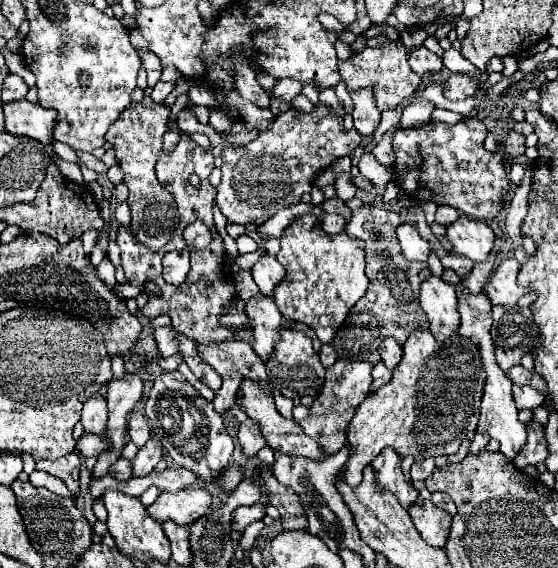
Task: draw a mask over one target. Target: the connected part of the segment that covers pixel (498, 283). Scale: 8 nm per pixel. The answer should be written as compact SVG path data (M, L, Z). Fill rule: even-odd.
M505 258L499 264L499 268L485 286L485 294L489 296L491 304L515 306L517 300L529 292L529 288L517 286L517 274L519 274L519 262L515 258Z

